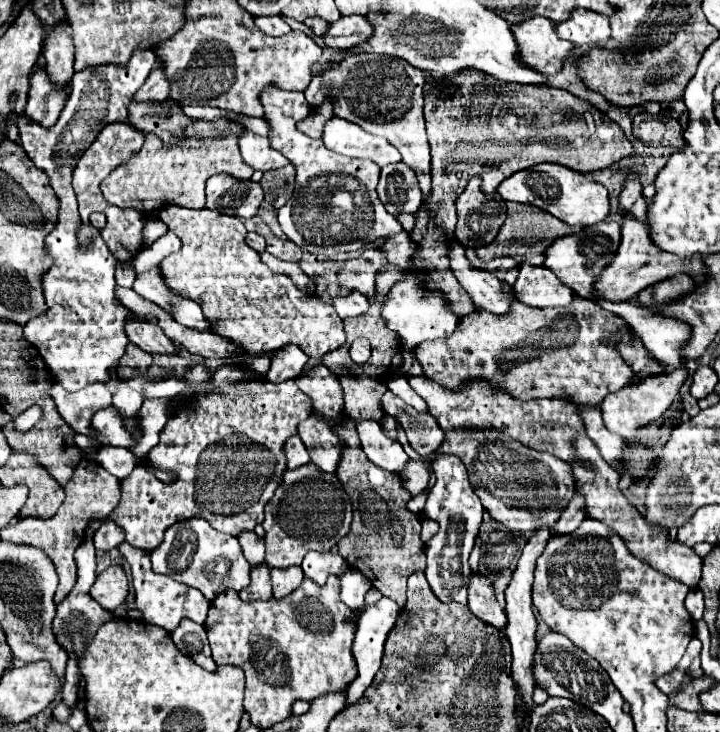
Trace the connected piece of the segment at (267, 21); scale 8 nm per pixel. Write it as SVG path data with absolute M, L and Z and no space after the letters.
M275 15L275 17L257 17L255 25L267 35L285 35L285 33L291 31L289 25L279 15Z

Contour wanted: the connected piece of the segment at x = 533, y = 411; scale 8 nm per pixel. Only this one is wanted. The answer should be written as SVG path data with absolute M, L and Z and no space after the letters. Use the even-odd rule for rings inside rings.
M405 373L405 377L409 379L411 389L427 403L429 413L439 421L439 427L443 431L485 425L513 435L527 447L533 447L537 451L551 451L553 455L559 455L563 461L571 463L571 455L575 453L571 451L571 435L575 435L575 431L583 431L583 423L579 421L575 405L571 405L569 401L533 399L527 403L519 403L519 399L511 399L511 395L505 395L499 387L491 387L491 383L483 383L477 379L471 383L463 383L459 391L447 391L427 377L413 377L409 373Z

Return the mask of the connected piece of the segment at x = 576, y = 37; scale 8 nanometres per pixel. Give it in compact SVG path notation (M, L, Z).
M577 7L567 21L555 25L555 33L575 45L605 45L611 37L609 17Z

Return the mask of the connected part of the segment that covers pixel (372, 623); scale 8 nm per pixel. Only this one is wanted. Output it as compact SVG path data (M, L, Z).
M383 597L381 601L377 601L377 603L373 603L373 605L367 605L365 611L361 613L361 617L359 617L359 621L357 621L355 643L353 643L353 659L355 659L355 663L357 663L359 675L357 675L355 683L351 683L351 687L347 689L347 703L345 703L345 707L349 707L349 705L353 705L353 703L359 701L359 697L361 697L363 691L365 691L365 687L371 685L375 673L379 671L383 645L385 645L385 639L387 639L389 631L391 631L393 625L395 625L397 615L399 615L399 605L395 605L395 603L393 603L391 599L387 599L387 597Z

